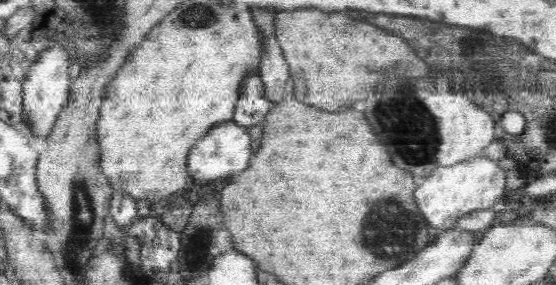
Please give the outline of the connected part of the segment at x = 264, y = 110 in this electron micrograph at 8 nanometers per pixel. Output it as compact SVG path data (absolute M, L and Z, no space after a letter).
M249 77L245 91L236 103L232 122L245 130L259 125L267 118L274 104L264 97L260 77Z

